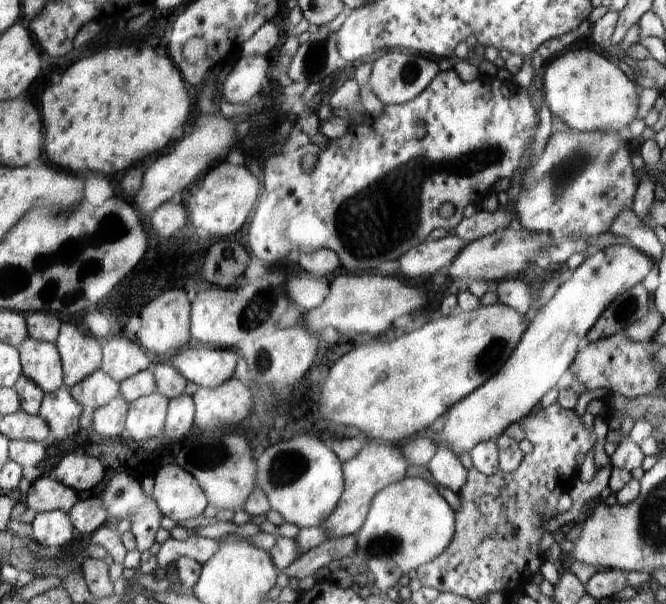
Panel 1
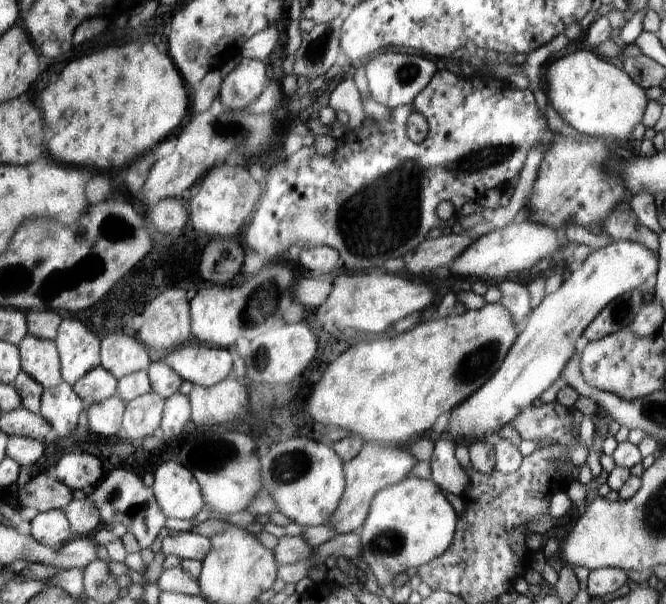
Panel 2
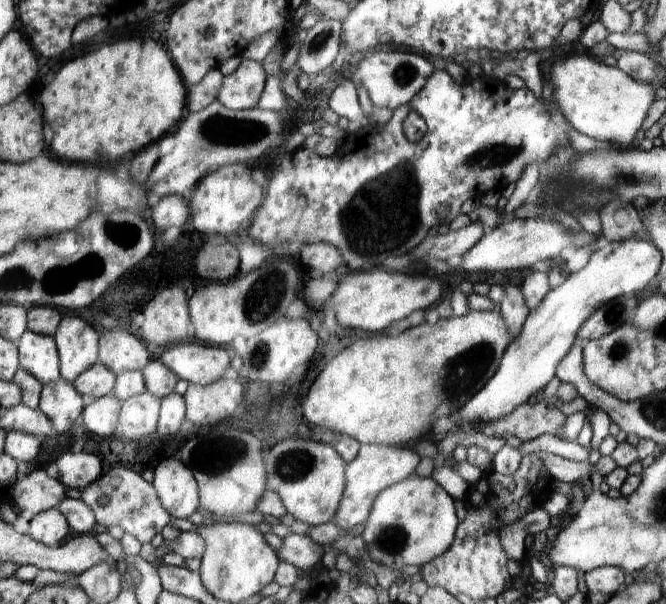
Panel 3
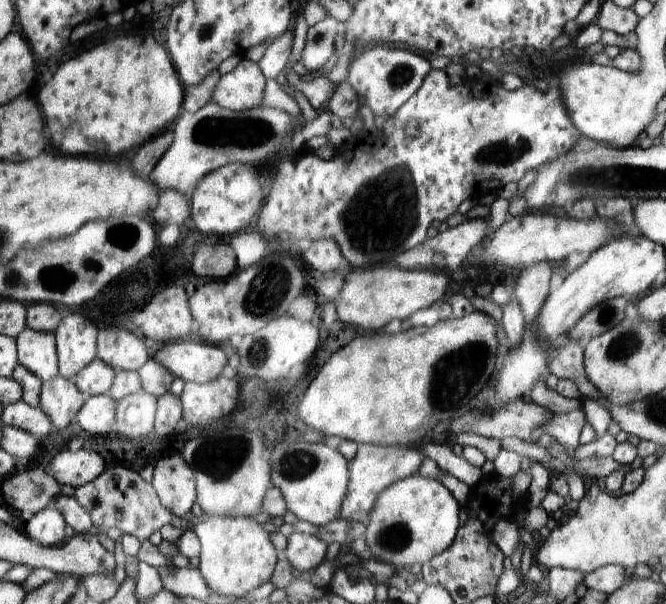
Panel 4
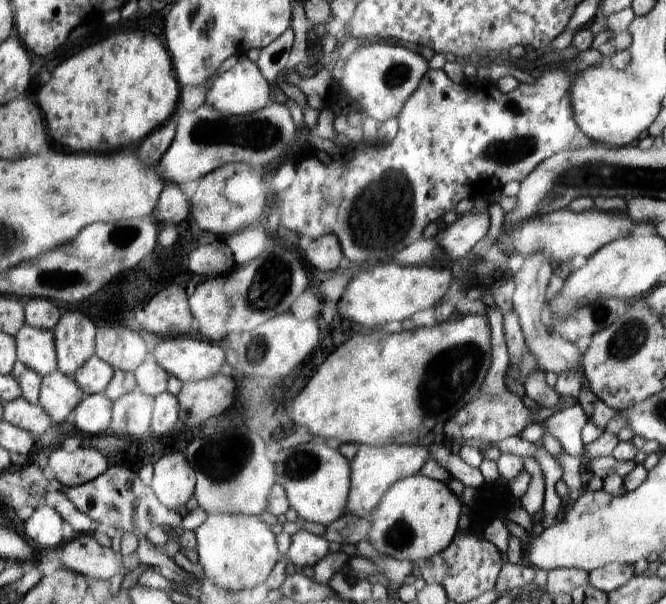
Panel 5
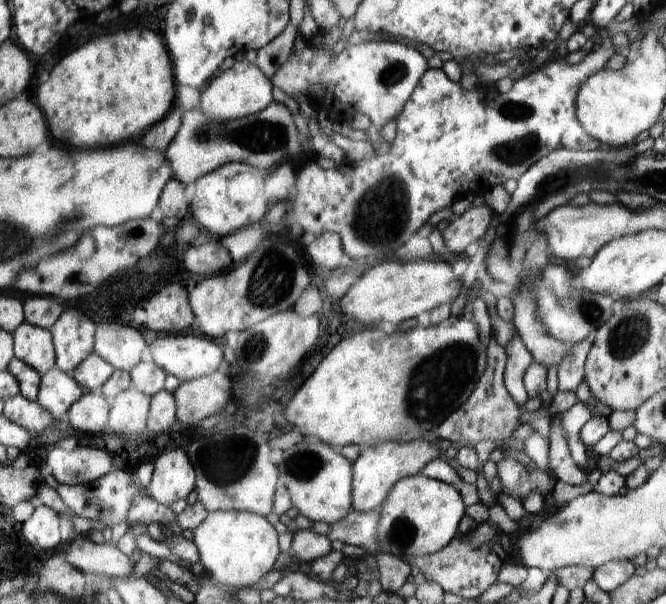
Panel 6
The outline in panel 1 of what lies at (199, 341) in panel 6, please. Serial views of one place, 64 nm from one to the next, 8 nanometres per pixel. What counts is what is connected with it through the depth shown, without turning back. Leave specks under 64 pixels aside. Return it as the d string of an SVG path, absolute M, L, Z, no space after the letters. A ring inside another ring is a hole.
M198 345L174 355L173 365L200 387L220 388L234 378L236 354L232 348L208 350Z

